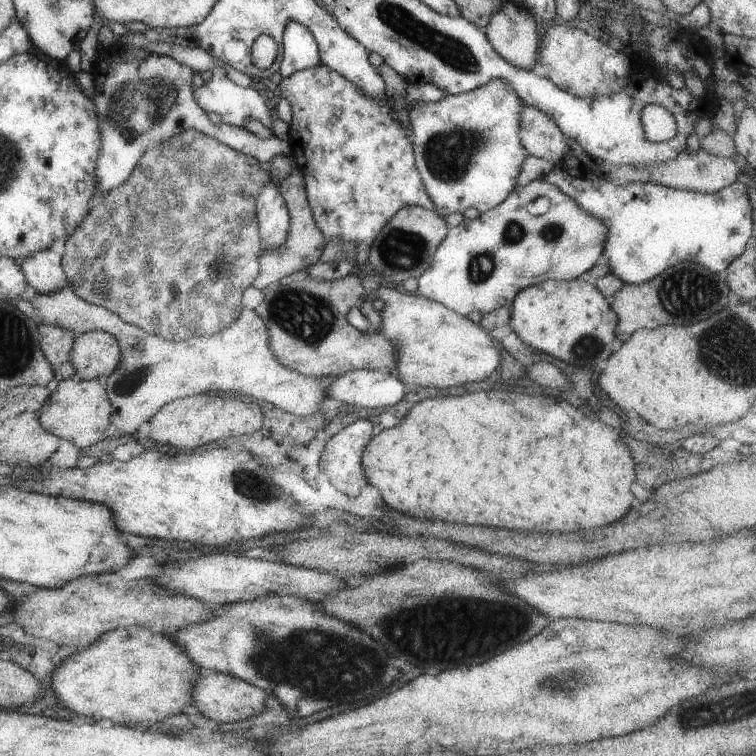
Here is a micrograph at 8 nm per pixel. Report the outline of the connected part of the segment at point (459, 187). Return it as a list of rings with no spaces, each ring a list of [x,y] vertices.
[[[489,80],[472,92],[447,95],[433,102],[407,102],[407,136],[412,143],[415,169],[425,193],[441,217],[475,208],[479,213],[498,206],[515,188],[523,160],[528,153],[521,147],[518,131],[521,106],[524,104],[503,80]]]

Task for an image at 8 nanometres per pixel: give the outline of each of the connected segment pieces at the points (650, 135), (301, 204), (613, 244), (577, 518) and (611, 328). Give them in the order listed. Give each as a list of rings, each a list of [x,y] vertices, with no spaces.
[[[663,105],[644,106],[640,119],[644,137],[649,141],[669,140],[676,133],[674,116]]]
[[[292,159],[290,166],[290,174],[287,174],[285,179],[276,182],[277,190],[284,199],[286,210],[288,211],[288,234],[285,243],[280,248],[263,247],[258,261],[258,274],[251,284],[257,289],[265,289],[269,284],[300,270],[317,267],[318,259],[326,244],[326,241],[314,224],[312,213],[307,205],[302,173],[296,168]]]
[[[555,167],[541,179],[569,196],[582,212],[595,216],[604,223],[607,233],[602,254],[607,258],[609,272],[622,283],[645,282],[665,268],[683,261],[693,261],[711,272],[720,273],[743,252],[746,242],[753,234],[752,206],[748,199],[748,188],[739,180],[714,193],[698,193],[653,183],[629,183],[620,187],[598,174],[577,173]]]
[[[489,390],[489,392],[464,393],[462,396],[449,396],[449,398],[439,396],[417,402],[415,406],[411,406],[400,424],[379,432],[369,440],[362,451],[360,462],[366,482],[379,491],[383,502],[391,511],[429,521],[554,534],[603,527],[620,519],[630,509],[631,500],[634,498],[630,489],[631,483],[635,480],[633,461],[629,455],[629,447],[615,434],[613,428],[597,420],[587,420],[577,408],[573,408],[565,400],[553,400],[551,396],[543,396],[543,394],[531,396],[531,394],[517,394],[505,390]]]
[[[542,281],[521,290],[510,306],[509,327],[531,350],[582,369],[595,369],[611,354],[617,316],[591,282]]]

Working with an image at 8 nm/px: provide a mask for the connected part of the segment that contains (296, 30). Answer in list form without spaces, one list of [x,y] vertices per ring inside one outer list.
[[[289,22],[282,35],[281,61],[278,72],[282,75],[308,68],[320,63],[317,42],[297,22]]]

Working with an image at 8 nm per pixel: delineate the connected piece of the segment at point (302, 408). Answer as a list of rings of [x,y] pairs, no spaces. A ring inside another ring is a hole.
[[[65,285],[56,293],[40,295],[28,294],[31,306],[37,310],[37,316],[41,323],[67,329],[75,334],[83,334],[89,331],[103,331],[114,336],[120,346],[120,360],[117,366],[106,376],[106,395],[110,402],[111,414],[108,424],[115,426],[113,435],[115,437],[124,434],[135,434],[137,426],[149,420],[165,404],[174,399],[183,399],[201,393],[221,394],[231,393],[232,396],[242,398],[251,396],[257,400],[264,400],[273,404],[284,412],[294,416],[306,416],[316,412],[320,408],[322,399],[327,396],[324,388],[331,378],[305,377],[285,369],[279,362],[275,361],[273,354],[268,348],[268,333],[264,322],[254,310],[242,308],[239,317],[220,332],[209,337],[188,337],[186,340],[174,342],[162,340],[157,335],[149,335],[137,326],[123,322],[114,312],[105,310],[102,306],[92,305],[74,295],[72,288]]]

